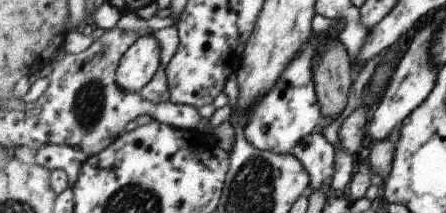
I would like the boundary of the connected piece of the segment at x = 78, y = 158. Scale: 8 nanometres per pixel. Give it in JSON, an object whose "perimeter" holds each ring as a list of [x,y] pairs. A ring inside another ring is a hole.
{"perimeter":[[[47,145],[38,149],[35,161],[50,170],[64,170],[70,177],[70,188],[78,181],[78,173],[89,155],[80,148],[66,145]]]}

